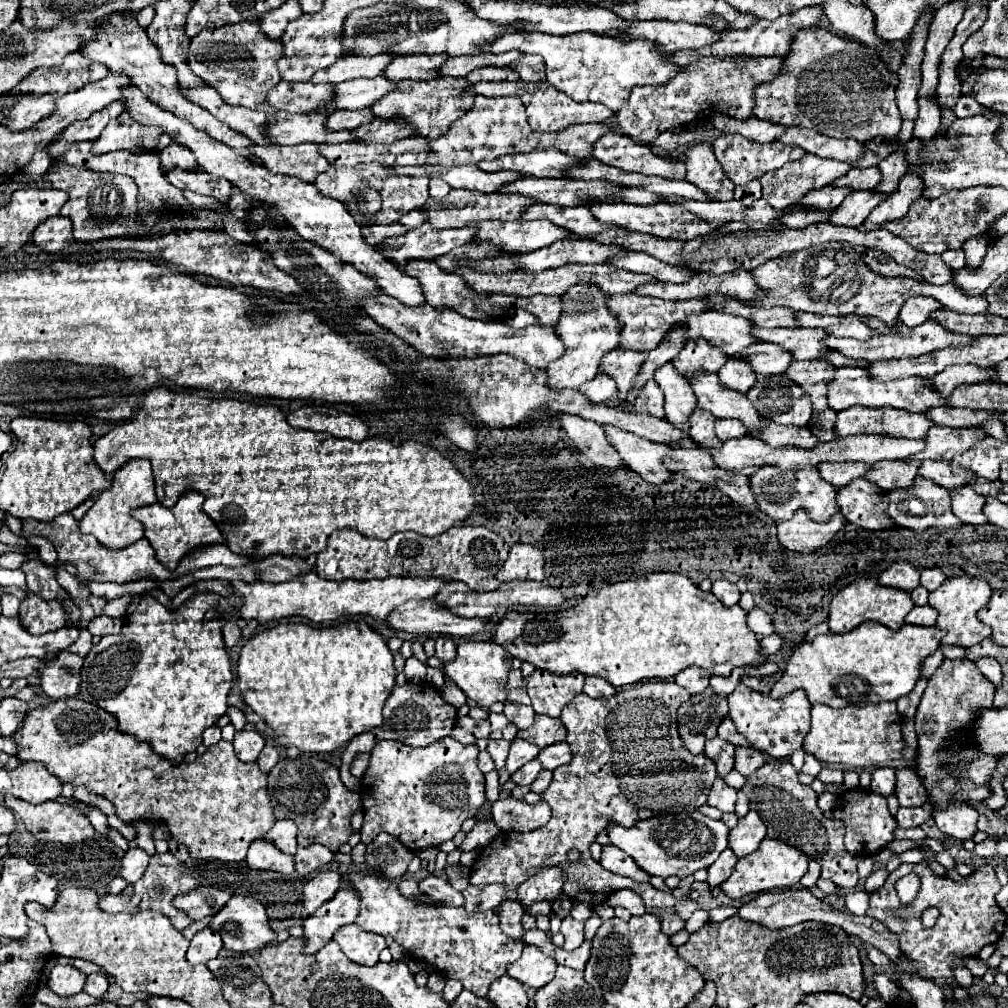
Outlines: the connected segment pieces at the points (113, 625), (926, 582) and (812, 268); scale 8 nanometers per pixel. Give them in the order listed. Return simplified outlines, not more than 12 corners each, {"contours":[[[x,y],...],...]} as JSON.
{"contours":[[[94,617],[88,625],[92,635],[110,635],[122,629],[122,619]],[[922,569],[920,585],[936,591],[946,575],[940,569]],[[848,243],[770,259],[752,305],[894,325],[906,299],[988,313],[984,295],[866,269]]]}

